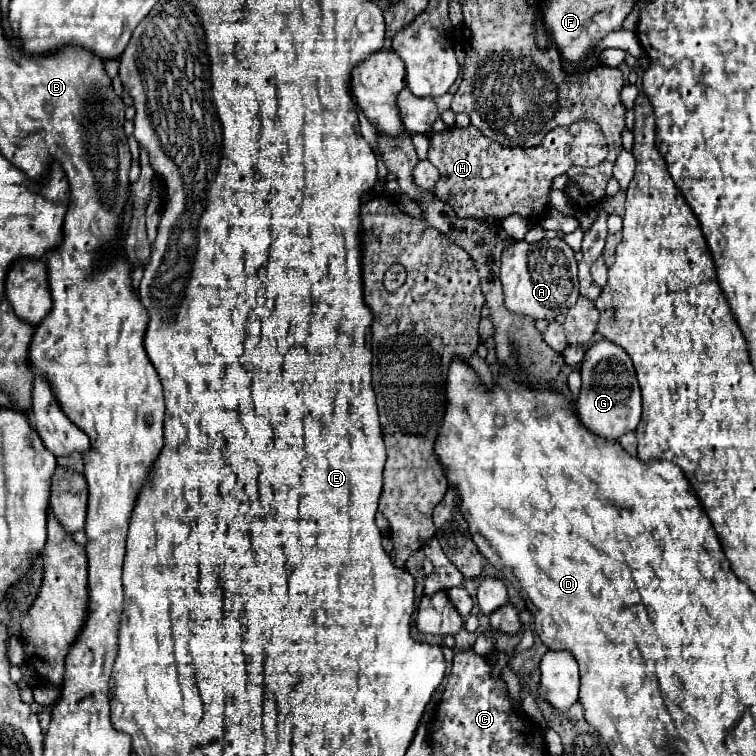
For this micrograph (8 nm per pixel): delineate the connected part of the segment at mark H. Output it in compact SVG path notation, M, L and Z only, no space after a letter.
M577 121L569 127L557 127L549 131L537 147L531 147L531 149L501 147L499 143L485 139L481 131L477 131L475 127L467 127L467 129L449 127L441 133L429 135L429 161L441 173L441 179L437 181L437 187L435 187L435 195L443 203L449 203L459 217L489 217L491 215L495 219L505 219L513 213L519 213L527 219L539 219L547 211L547 195L551 191L553 177L567 173L567 169L573 165L583 165L583 167L597 165L605 159L605 155L607 155L605 137L601 135L599 127L589 121Z

